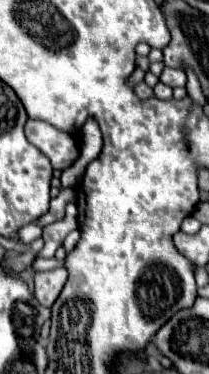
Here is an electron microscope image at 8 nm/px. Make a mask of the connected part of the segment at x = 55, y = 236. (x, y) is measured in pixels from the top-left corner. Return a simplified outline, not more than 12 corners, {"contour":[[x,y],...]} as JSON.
{"contour":[[67,203],[63,221],[43,227],[45,247],[37,257],[51,259],[69,231],[77,229],[77,207]]}

